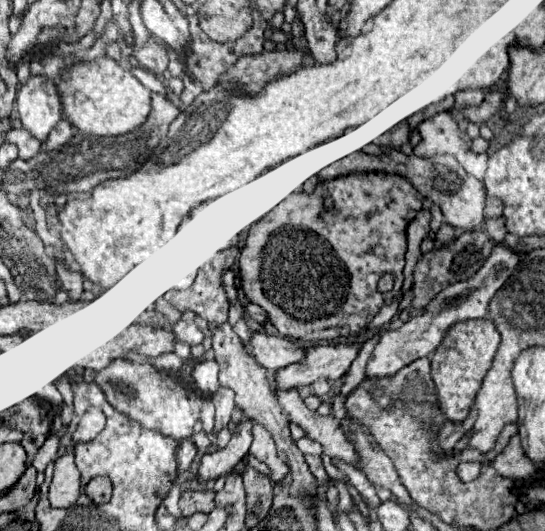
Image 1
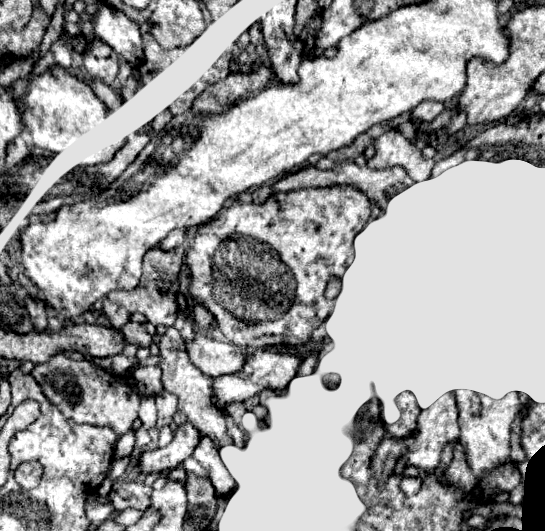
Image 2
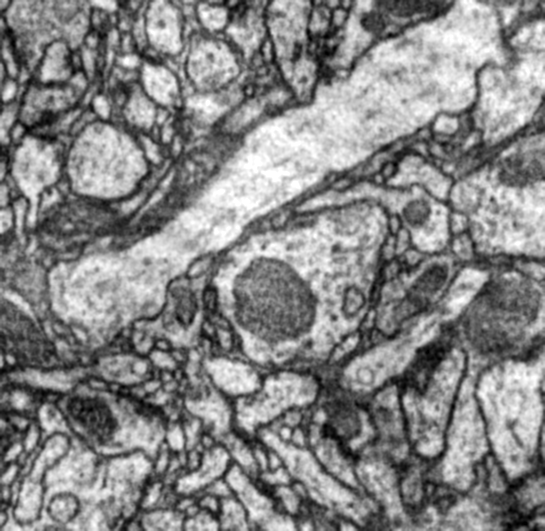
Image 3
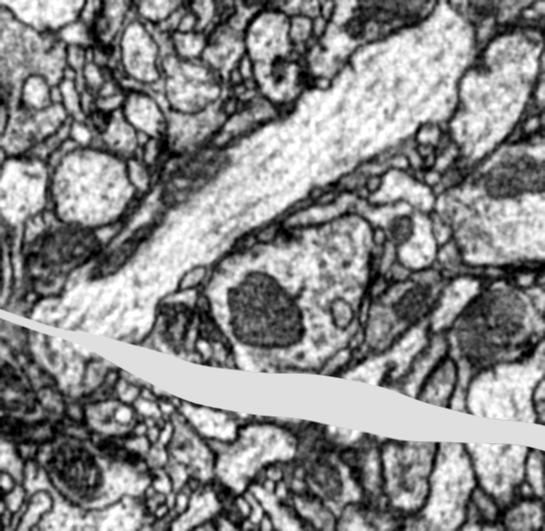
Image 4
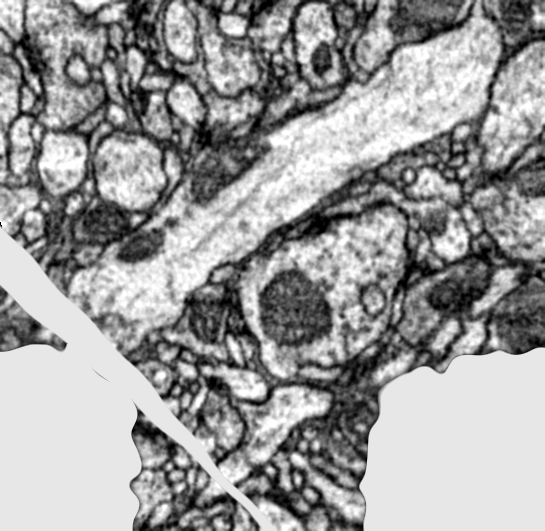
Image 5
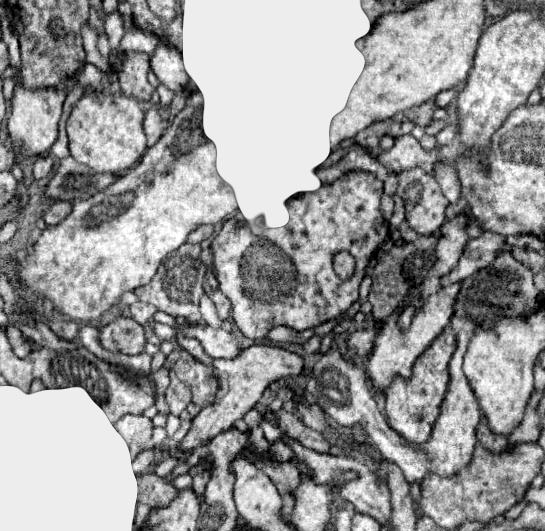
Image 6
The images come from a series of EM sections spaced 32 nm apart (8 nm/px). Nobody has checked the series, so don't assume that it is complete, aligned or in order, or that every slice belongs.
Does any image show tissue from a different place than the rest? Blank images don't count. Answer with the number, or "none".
none

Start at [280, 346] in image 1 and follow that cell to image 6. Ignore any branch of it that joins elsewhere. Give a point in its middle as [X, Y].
[218, 344]

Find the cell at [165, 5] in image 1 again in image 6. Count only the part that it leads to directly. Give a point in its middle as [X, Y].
[171, 68]

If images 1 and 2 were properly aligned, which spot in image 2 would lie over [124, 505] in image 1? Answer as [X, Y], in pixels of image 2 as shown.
[54, 491]

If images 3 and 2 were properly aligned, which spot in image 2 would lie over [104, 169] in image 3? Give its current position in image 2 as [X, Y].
[67, 122]

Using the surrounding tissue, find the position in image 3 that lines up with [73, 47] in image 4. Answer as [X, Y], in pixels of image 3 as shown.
[97, 16]

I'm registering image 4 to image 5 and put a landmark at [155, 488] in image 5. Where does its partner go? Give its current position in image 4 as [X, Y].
[136, 513]

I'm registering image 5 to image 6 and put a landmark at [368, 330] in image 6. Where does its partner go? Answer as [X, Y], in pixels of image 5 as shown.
[399, 361]

